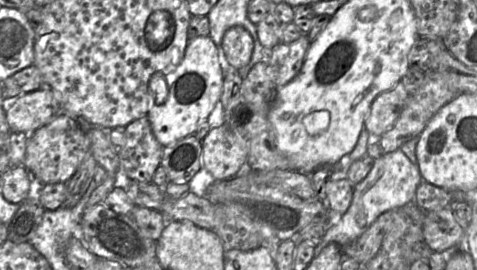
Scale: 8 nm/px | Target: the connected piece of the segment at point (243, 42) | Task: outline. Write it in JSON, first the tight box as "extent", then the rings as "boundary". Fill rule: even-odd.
{"extent":[222,26,254,69],"boundary":[[[234,26],[224,34],[222,49],[228,63],[238,69],[250,62],[254,49],[254,41],[245,28]]]}

